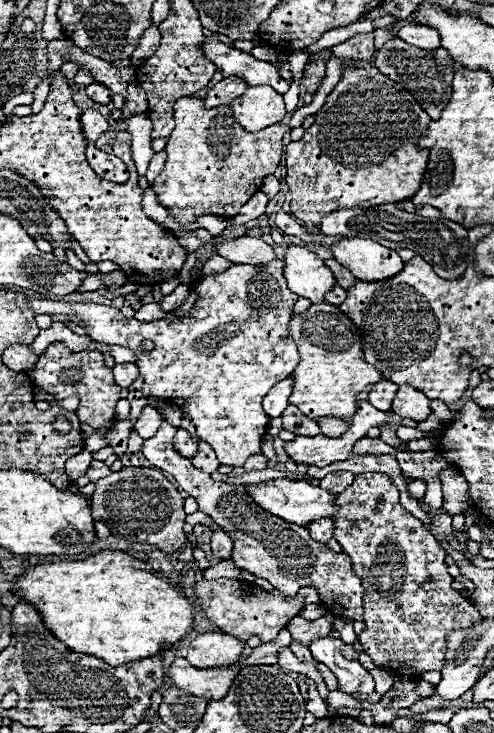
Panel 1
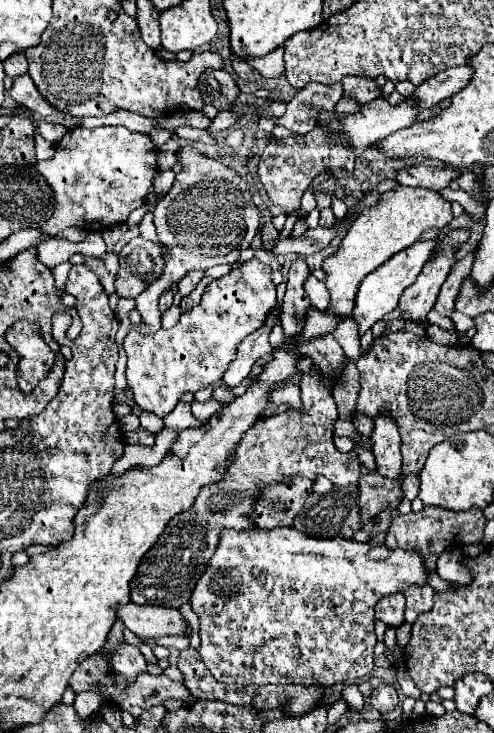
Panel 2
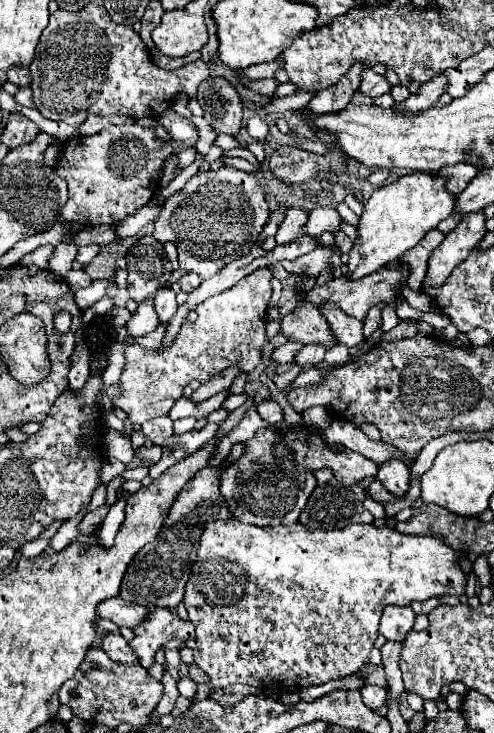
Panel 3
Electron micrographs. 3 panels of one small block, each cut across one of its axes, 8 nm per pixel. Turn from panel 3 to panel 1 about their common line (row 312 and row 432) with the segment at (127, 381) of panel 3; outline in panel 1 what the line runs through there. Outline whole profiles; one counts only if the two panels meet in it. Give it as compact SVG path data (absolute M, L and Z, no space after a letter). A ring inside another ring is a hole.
M272 260L268 264L232 264L228 270L220 274L202 276L194 284L190 284L188 298L176 310L166 312L164 318L154 322L140 322L136 318L126 318L118 308L110 308L104 304L82 304L82 302L52 302L52 300L34 300L30 298L30 306L34 314L66 314L76 316L86 324L86 334L92 340L104 344L126 346L136 356L136 366L140 376L144 378L142 392L156 394L164 398L168 404L176 404L184 418L190 418L196 426L196 434L200 440L206 440L220 464L226 466L244 466L246 458L260 452L262 436L268 430L268 416L262 410L262 398L268 390L288 378L296 364L300 362L296 344L288 334L288 322L294 314L294 304L298 296L292 294L286 286L286 278L282 276L282 260ZM142 340L154 340L154 350L144 354Z

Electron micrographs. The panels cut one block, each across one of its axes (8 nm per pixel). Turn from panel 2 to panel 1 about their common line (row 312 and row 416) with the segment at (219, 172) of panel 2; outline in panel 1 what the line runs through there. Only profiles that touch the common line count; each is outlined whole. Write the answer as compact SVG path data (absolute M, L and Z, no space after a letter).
M146 406L134 426L134 432L144 440L152 438L152 434L156 434L156 430L160 428L160 422L162 422L162 416L158 414L158 410L152 406Z

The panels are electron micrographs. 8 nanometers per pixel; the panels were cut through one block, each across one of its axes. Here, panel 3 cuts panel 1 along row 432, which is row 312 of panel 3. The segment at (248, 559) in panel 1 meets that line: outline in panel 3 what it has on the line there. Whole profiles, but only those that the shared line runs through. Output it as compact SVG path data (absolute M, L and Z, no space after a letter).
M162 288L156 296L154 296L154 310L158 314L158 322L164 324L172 318L172 314L176 314L176 294L172 292L172 288Z

